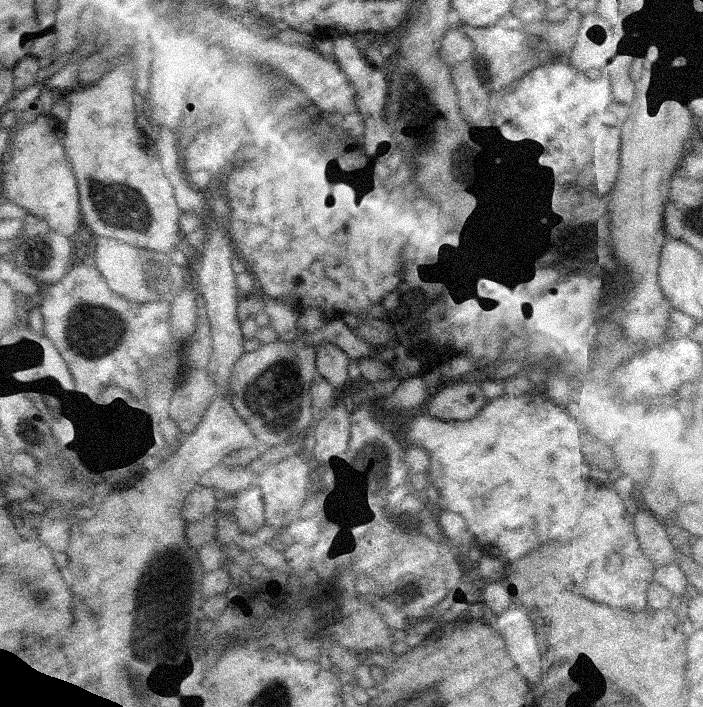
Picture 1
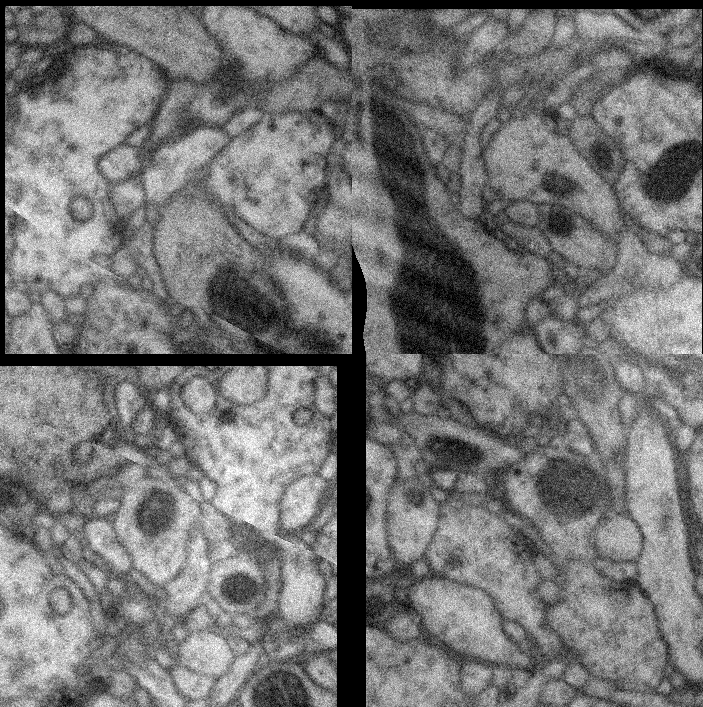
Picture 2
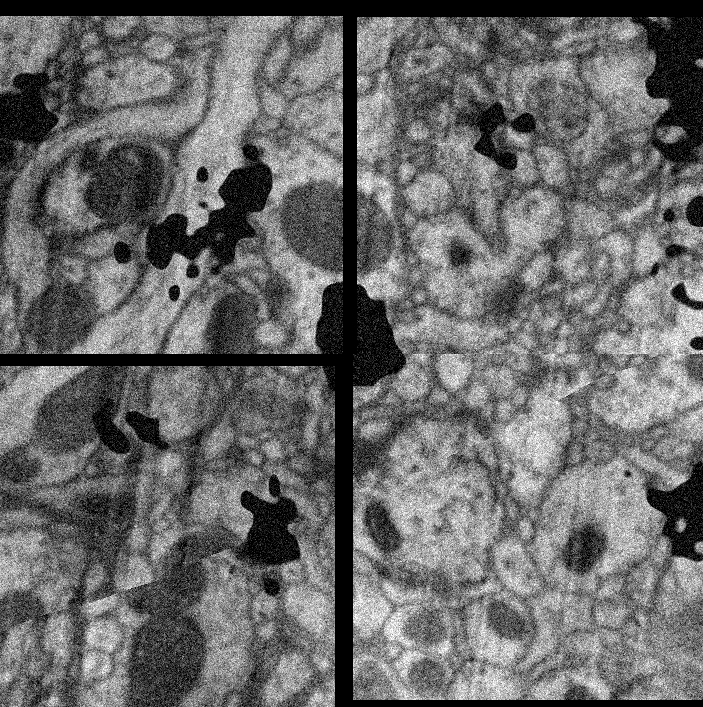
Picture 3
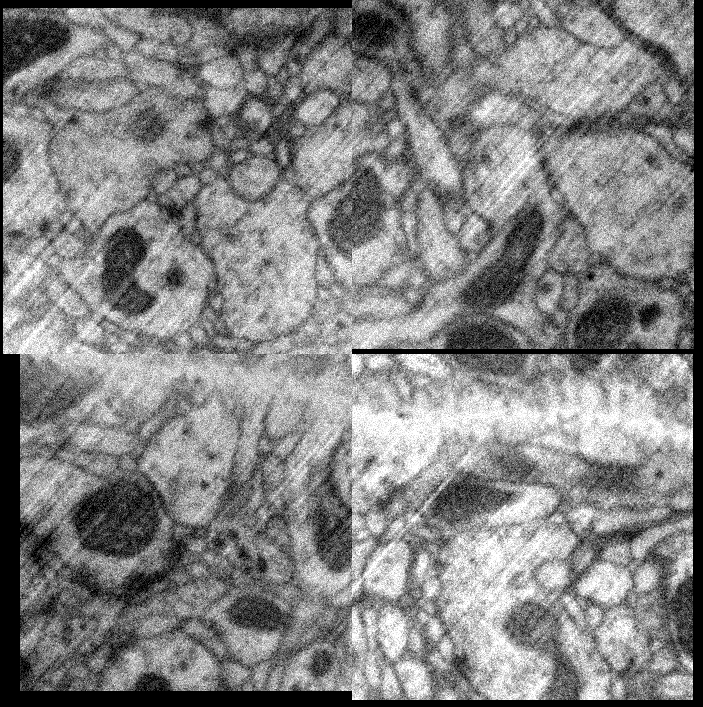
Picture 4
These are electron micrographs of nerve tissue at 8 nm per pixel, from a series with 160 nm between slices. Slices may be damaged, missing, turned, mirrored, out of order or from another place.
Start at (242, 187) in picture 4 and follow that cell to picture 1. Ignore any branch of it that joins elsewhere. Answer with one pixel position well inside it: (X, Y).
(459, 400)

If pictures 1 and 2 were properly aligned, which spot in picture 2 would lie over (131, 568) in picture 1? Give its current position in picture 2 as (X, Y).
(451, 71)

